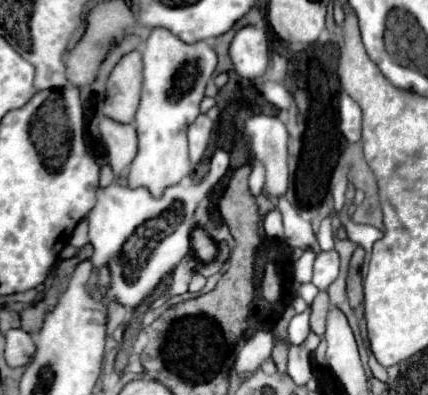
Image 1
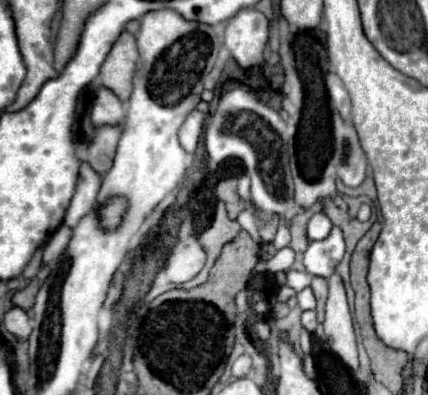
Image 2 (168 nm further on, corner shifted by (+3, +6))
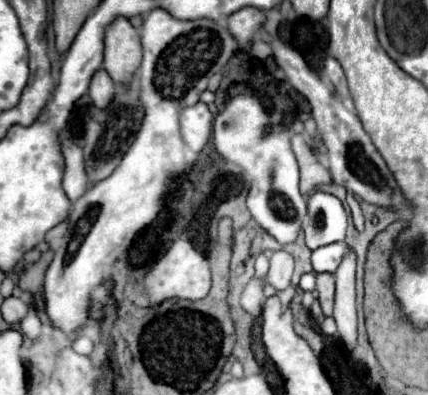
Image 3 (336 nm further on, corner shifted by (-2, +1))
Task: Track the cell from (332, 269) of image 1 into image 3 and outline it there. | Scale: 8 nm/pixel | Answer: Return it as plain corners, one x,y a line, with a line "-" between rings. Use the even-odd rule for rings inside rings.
331,243
327,247
315,249
311,257
315,273
323,273
323,271
333,273
335,267
339,267
343,255
345,255
345,243

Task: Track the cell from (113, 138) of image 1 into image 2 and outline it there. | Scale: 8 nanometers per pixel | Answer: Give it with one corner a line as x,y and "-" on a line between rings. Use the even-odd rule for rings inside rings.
100,88
96,94
96,102
92,108
92,124
96,128
100,126
122,126
124,124
124,106
122,102
110,94
110,90

